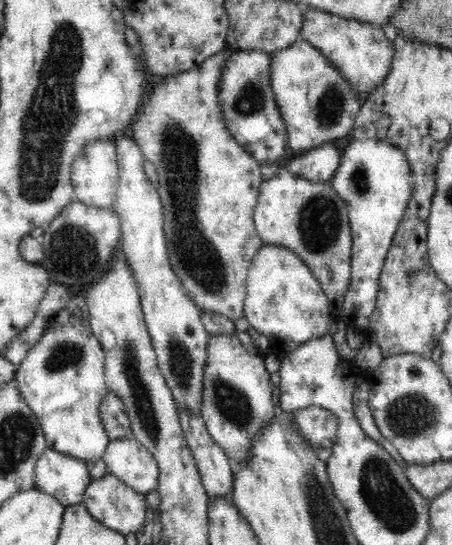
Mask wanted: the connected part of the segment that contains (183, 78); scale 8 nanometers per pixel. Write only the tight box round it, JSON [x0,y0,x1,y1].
[130,47,264,321]

